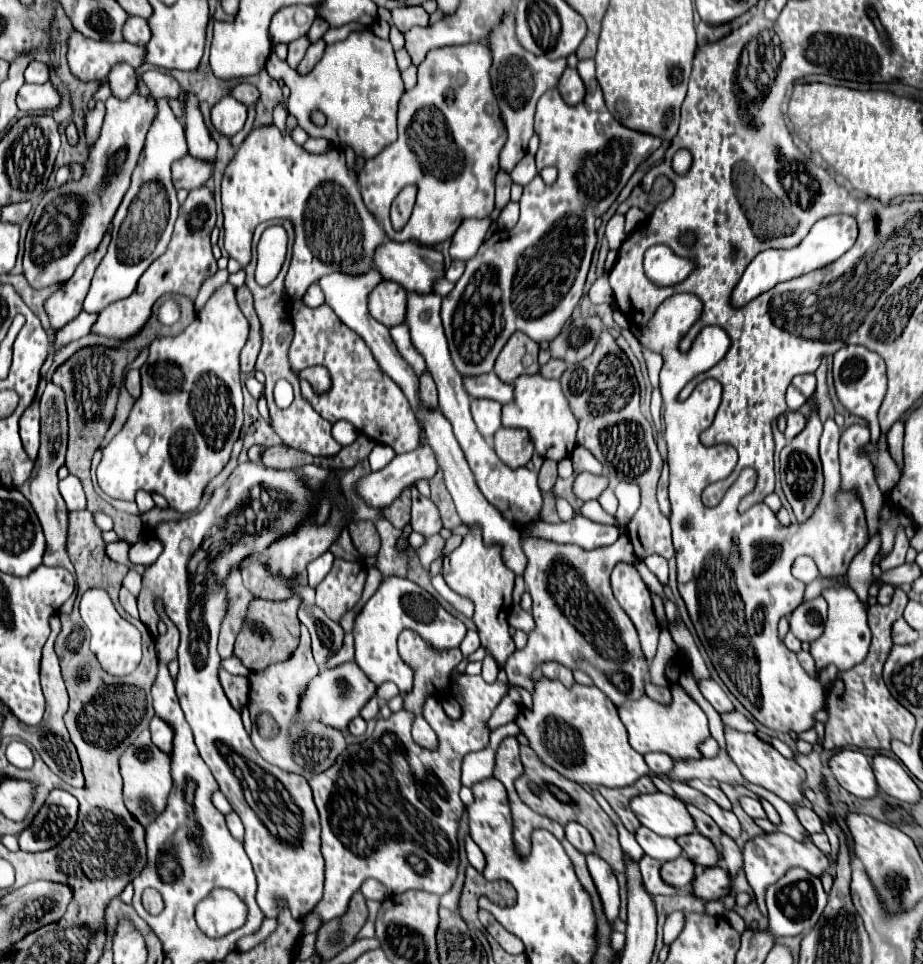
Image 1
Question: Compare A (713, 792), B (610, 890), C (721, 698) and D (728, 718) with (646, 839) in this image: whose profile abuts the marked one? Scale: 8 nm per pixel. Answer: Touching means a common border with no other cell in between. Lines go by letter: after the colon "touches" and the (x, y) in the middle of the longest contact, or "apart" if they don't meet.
A: apart
B: apart
C: apart
D: apart

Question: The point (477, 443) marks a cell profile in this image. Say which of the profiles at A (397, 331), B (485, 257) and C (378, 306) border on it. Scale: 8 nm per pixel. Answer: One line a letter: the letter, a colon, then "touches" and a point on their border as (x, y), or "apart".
A: touches (413, 346)
B: touches (447, 341)
C: touches (404, 307)

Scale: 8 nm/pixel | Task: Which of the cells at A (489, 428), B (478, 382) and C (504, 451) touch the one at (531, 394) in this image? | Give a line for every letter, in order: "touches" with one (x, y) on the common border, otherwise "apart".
A: touches (500, 415)
B: touches (512, 395)
C: touches (525, 432)

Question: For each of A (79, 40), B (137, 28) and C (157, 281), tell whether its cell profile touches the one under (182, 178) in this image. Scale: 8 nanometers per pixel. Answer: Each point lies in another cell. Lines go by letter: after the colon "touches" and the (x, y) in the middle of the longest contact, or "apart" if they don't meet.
A: apart
B: apart
C: touches (197, 187)

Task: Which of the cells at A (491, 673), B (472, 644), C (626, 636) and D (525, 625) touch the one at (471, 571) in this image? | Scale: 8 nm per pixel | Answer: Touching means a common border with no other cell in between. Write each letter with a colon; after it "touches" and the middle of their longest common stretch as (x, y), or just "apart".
A: touches (494, 659)
B: touches (477, 633)
C: touches (507, 658)
D: touches (509, 615)

